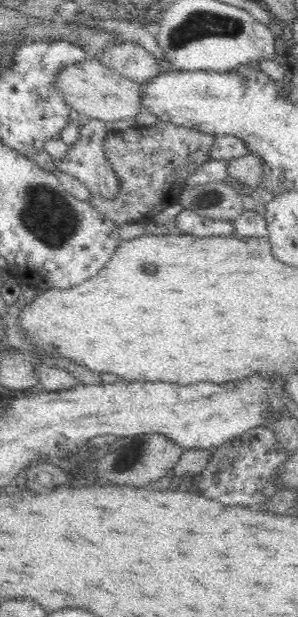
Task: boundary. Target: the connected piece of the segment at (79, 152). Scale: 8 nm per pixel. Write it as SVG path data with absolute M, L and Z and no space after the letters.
M89 119L89 121L84 125L80 126L79 128L79 138L77 141L72 144L68 145L68 155L66 155L62 159L55 159L55 166L58 173L66 173L72 175L74 178L77 178L88 188L91 194L94 197L100 197L105 200L106 205L109 205L113 198L118 194L119 191L119 180L117 179L116 173L112 168L110 162L105 157L105 150L104 150L104 139L105 136L109 133L108 124L104 121L98 119Z

